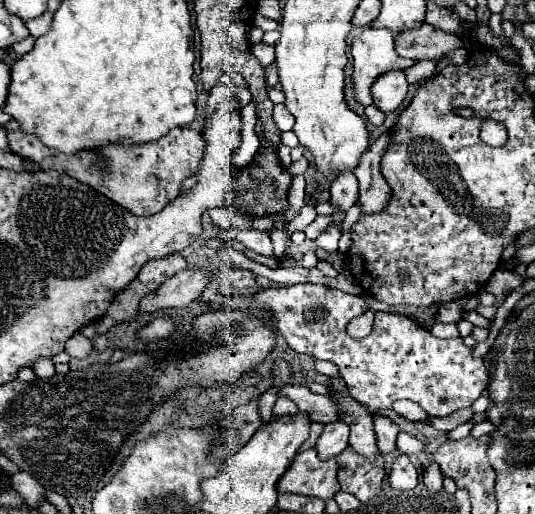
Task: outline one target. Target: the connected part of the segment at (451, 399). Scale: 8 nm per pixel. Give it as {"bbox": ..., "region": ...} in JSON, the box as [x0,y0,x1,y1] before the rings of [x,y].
{"bbox":[252,284,490,416],"region":[[[294,284],[286,288],[264,288],[252,298],[272,310],[276,328],[292,350],[336,364],[352,398],[370,412],[390,410],[396,400],[408,398],[418,402],[430,416],[448,416],[472,406],[490,382],[482,358],[472,358],[462,338],[440,340],[428,328],[402,314],[378,312],[370,336],[362,340],[350,338],[346,324],[368,310],[362,296],[316,284]]]}

